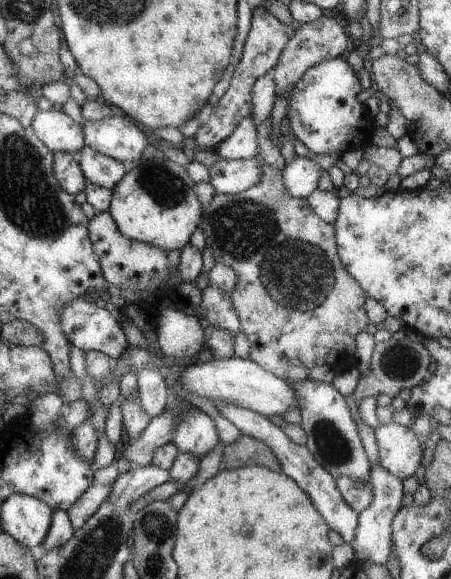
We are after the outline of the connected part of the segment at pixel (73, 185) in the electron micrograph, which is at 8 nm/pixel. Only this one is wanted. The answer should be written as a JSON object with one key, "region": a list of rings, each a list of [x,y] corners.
{"region":[[[54,152],[52,167],[59,184],[67,192],[77,195],[89,183],[81,170],[80,164],[75,161],[73,153]]]}

